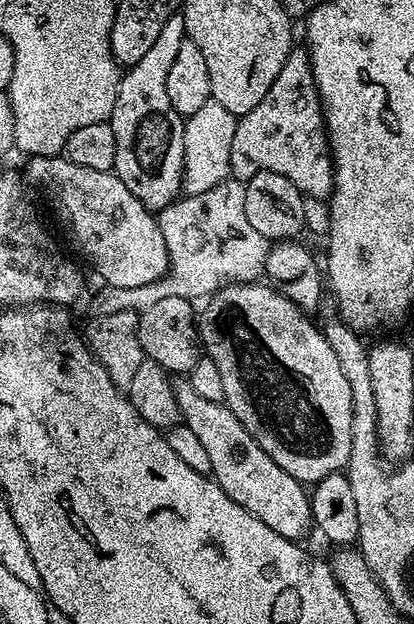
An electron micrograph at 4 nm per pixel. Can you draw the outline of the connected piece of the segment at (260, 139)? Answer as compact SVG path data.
M308 51L290 52L283 70L279 70L279 78L263 94L263 102L238 119L235 138L231 138L229 171L232 179L242 182L256 172L283 174L305 196L325 200L333 195L333 154L329 151L325 112L317 97Z

